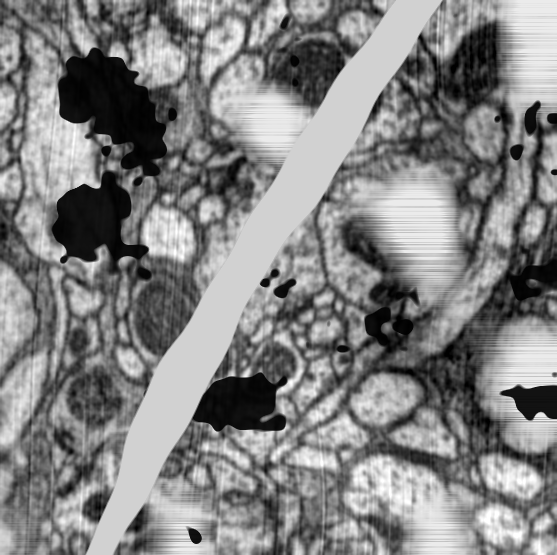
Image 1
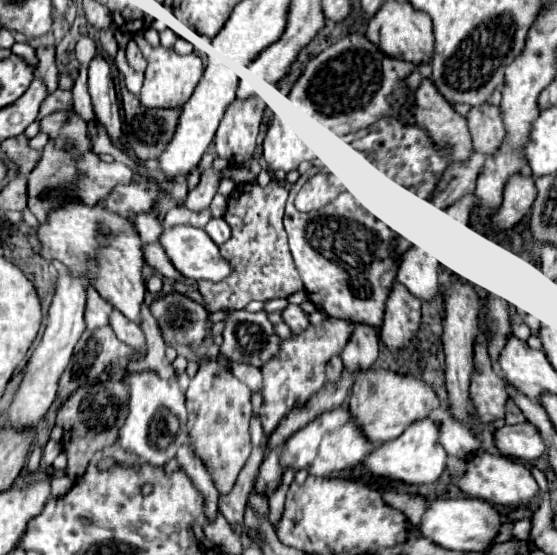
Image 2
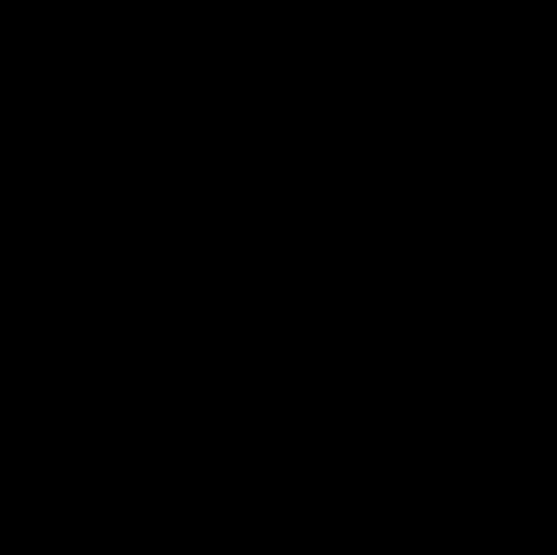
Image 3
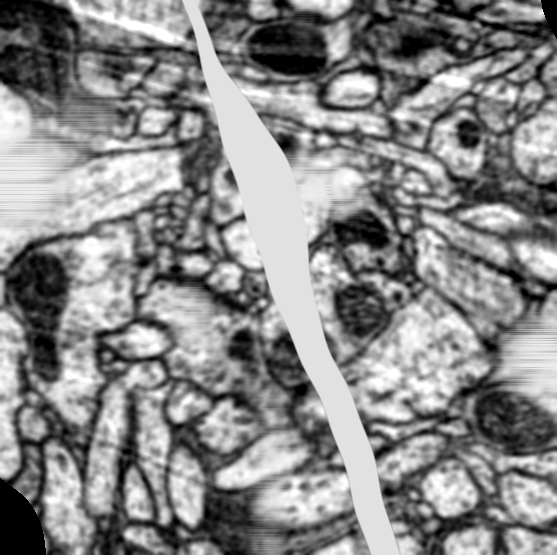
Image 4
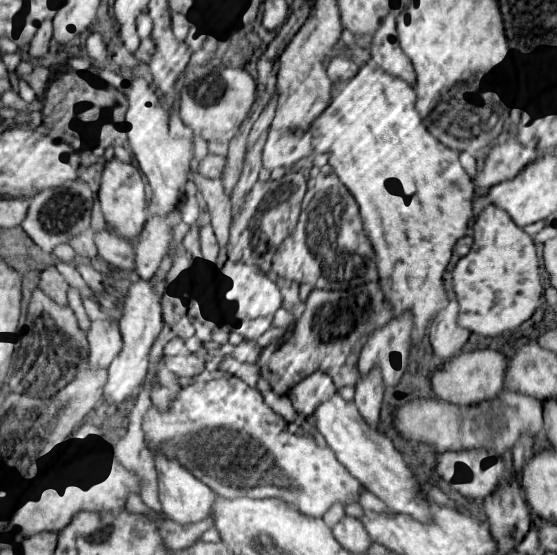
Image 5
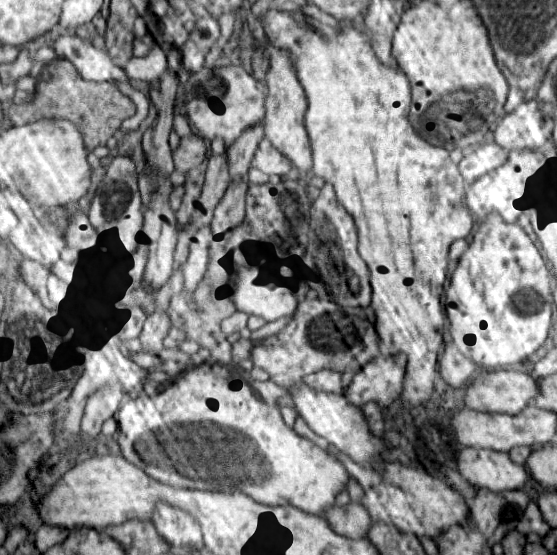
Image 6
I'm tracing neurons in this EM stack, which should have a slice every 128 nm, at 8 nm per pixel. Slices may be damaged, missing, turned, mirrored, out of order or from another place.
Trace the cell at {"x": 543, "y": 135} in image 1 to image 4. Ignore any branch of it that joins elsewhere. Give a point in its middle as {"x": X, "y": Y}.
{"x": 451, "y": 492}

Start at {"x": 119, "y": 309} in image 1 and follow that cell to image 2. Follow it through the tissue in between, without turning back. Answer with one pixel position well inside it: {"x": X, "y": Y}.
{"x": 155, "y": 359}

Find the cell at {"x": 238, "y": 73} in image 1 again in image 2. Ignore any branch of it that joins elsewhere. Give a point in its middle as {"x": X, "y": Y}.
{"x": 235, "y": 139}

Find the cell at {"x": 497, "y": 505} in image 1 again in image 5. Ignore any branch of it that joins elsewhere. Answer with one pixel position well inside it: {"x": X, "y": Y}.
{"x": 363, "y": 453}

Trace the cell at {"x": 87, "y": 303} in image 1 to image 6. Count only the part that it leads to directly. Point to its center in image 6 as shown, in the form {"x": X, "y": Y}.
{"x": 102, "y": 365}

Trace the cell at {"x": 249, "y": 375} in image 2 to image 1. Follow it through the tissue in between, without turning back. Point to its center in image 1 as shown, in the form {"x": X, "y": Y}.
{"x": 286, "y": 408}

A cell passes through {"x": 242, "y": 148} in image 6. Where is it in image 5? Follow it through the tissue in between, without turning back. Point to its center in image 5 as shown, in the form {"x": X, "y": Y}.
{"x": 266, "y": 119}

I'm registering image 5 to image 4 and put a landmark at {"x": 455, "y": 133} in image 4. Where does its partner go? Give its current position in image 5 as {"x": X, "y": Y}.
{"x": 191, "y": 96}

